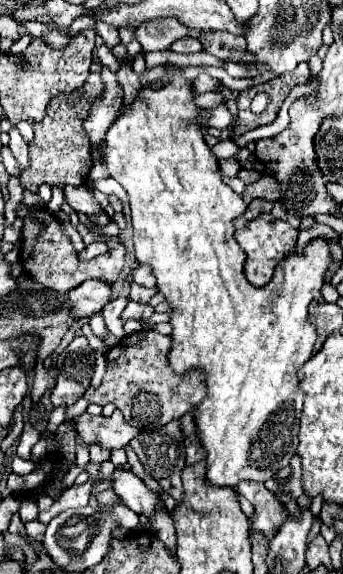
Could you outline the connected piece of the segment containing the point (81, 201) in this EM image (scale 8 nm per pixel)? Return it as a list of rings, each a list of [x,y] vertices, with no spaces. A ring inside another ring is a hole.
[[[65,186],[63,188],[65,194],[65,202],[75,210],[75,212],[83,212],[83,214],[95,214],[101,212],[99,202],[95,200],[93,192],[87,190],[85,186]]]

